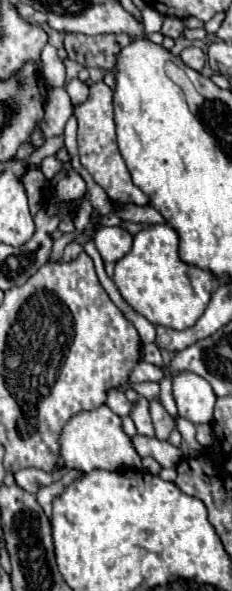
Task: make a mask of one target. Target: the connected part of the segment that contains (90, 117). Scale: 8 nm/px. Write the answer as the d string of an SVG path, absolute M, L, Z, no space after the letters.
M94 82L90 86L90 96L86 102L74 106L74 116L78 120L78 156L80 164L88 170L98 186L102 186L112 200L112 204L136 204L146 206L148 196L132 182L130 172L120 156L114 130L114 110L112 110L112 90L104 82Z

